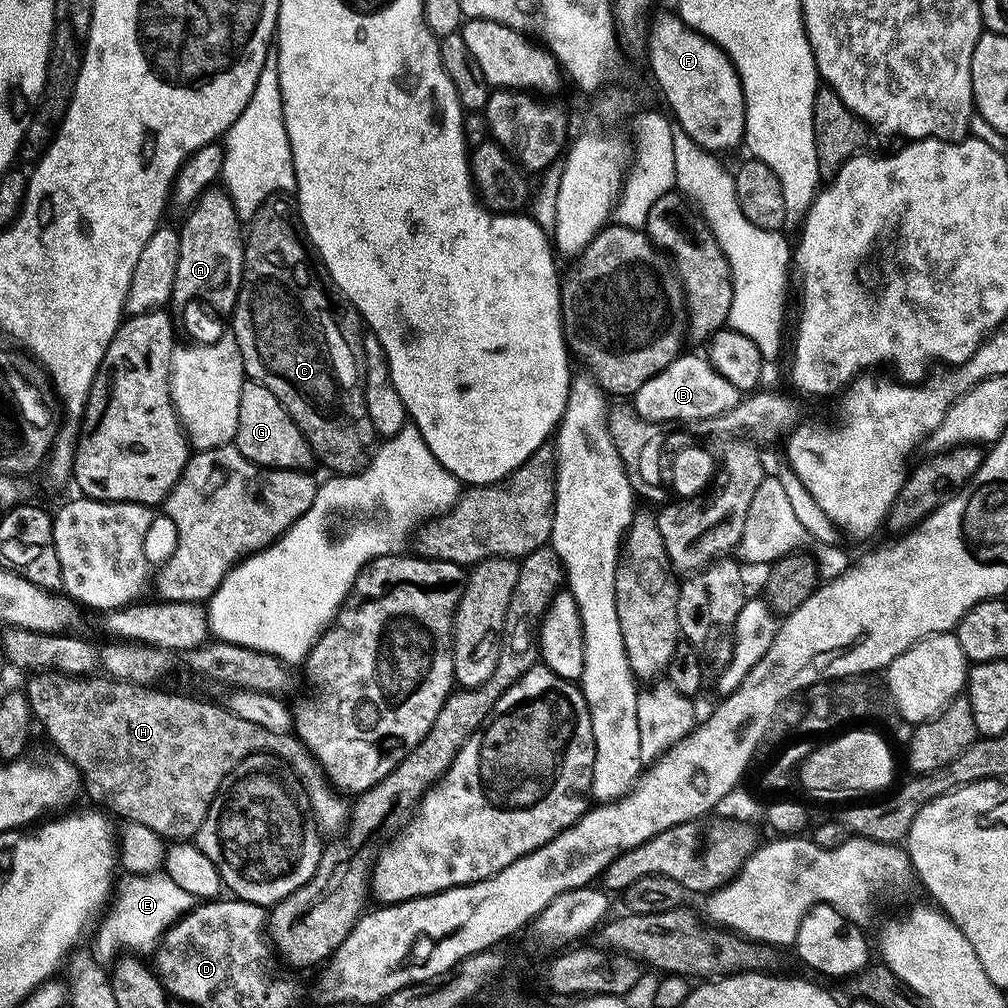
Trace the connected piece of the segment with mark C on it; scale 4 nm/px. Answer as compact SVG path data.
M291 191L275 192L260 203L247 225L242 270L244 281L240 283L236 304L230 313L230 335L240 351L245 377L266 386L266 390L278 398L280 405L300 427L300 433L308 439L319 463L321 460L326 467L333 468L333 473L351 474L368 463L378 440L366 410L362 360L348 341L348 332L352 336L361 335L360 311L328 277L312 239L296 217L297 212L296 197Z

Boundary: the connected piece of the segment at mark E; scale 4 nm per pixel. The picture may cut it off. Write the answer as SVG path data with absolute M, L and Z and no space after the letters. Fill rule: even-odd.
M165 873L128 874L124 878L124 882L119 881L115 887L109 907L111 910L108 914L106 912L99 921L101 924L92 946L92 953L97 964L103 968L114 964L123 950L142 952L144 948L153 949L165 929L196 904L195 899Z

